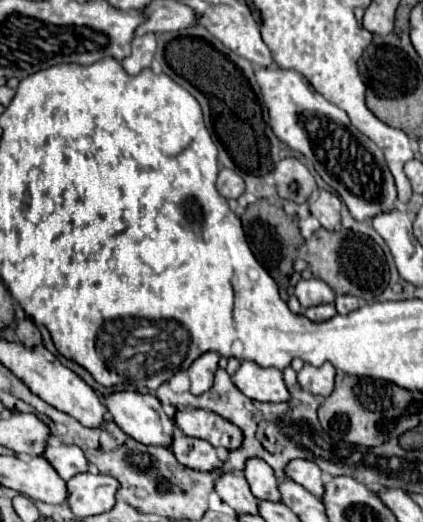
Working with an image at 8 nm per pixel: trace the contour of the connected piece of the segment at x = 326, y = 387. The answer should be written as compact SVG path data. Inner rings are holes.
M325 362L323 366L315 368L311 364L305 364L299 370L299 386L311 394L329 396L333 392L333 380L335 380L335 368Z

